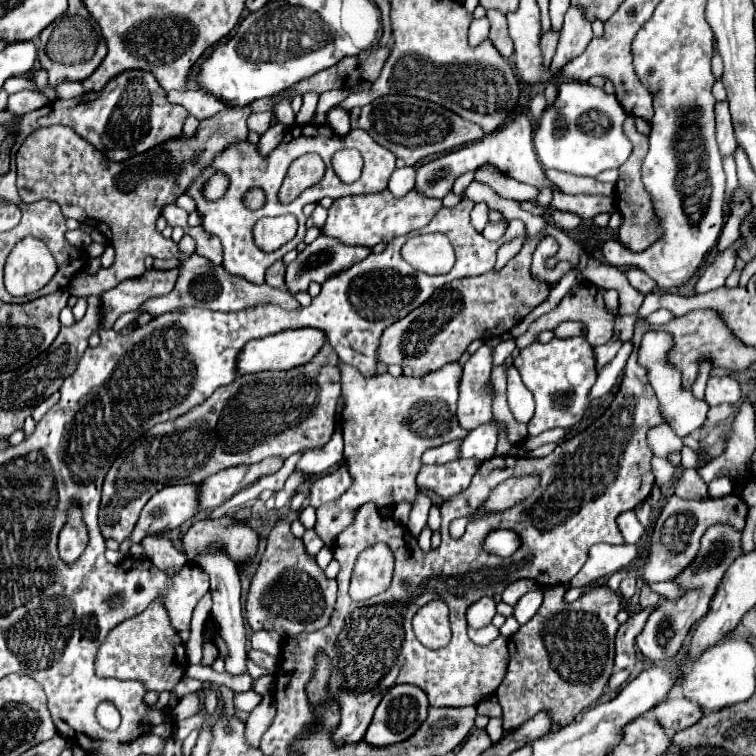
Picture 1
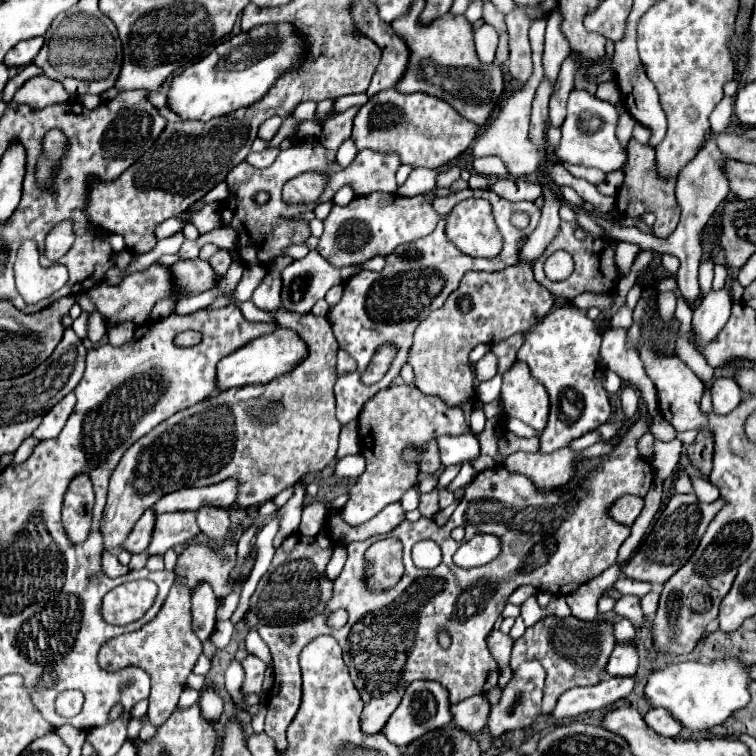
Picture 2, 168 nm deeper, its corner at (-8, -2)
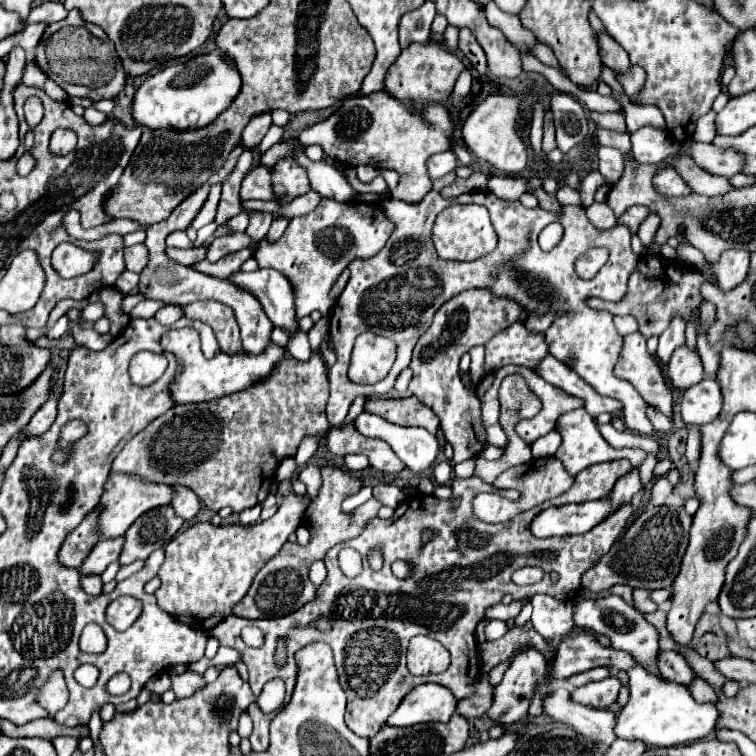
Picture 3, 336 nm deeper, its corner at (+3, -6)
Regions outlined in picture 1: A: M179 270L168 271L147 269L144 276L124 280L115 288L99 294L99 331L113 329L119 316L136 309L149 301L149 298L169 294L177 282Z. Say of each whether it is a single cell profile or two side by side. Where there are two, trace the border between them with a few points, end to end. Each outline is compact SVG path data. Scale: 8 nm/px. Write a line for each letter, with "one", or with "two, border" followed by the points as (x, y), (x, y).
A: one

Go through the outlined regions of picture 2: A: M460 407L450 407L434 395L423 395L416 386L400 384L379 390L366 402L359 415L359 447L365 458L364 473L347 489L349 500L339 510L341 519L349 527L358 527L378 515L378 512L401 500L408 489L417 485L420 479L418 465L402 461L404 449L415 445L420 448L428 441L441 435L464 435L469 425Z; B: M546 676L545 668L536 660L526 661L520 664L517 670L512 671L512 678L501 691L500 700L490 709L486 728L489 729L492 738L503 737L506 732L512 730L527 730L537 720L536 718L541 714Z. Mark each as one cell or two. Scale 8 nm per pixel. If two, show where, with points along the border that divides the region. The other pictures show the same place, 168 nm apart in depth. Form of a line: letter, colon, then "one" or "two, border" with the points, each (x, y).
A: one
B: one

